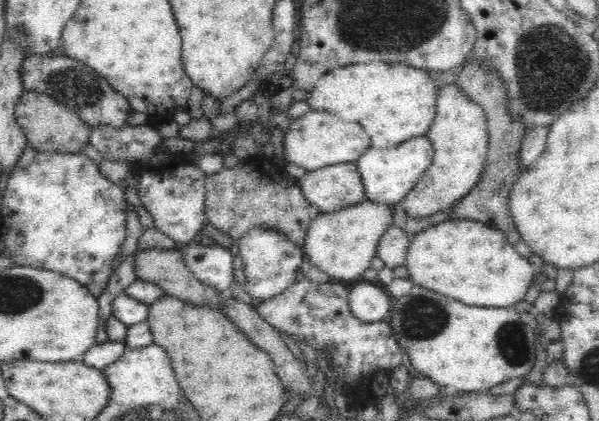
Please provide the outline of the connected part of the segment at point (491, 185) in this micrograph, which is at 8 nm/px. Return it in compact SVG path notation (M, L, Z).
M466 61L463 63L463 67L463 72L458 75L455 82L462 88L463 93L484 110L487 119L489 146L484 169L482 169L478 183L465 196L460 197L452 208L448 209L451 212L449 215L453 219L468 219L493 227L497 231L502 231L507 241L514 246L520 241L520 235L510 216L509 195L524 170L520 167L518 155L527 131L524 124L520 122L520 118L514 120L506 112L506 101L508 101L506 84L500 80L498 72L486 70L484 64L480 64L480 62Z

